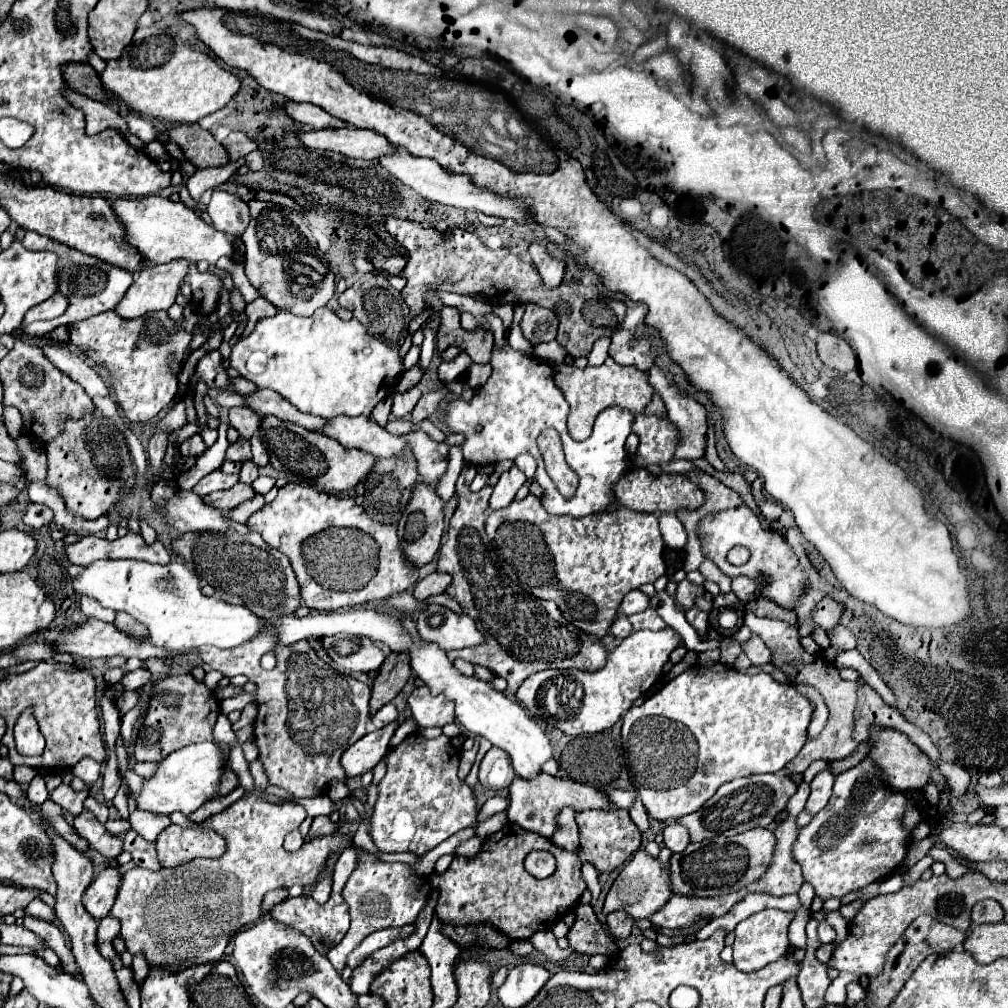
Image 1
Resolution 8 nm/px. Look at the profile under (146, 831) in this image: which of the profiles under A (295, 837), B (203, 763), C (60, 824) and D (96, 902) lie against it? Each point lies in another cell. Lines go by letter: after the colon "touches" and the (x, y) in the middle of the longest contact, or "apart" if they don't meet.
A: apart
B: touches (152, 812)
C: apart
D: apart

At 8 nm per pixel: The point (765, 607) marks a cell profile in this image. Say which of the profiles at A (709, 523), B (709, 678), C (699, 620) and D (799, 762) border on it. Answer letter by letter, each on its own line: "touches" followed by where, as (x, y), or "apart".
A: touches (776, 603)
B: apart
C: apart
D: touches (772, 617)

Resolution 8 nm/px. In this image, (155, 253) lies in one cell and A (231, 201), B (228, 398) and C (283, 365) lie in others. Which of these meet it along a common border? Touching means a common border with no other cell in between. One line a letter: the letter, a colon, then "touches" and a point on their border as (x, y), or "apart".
A: touches (221, 231)
B: apart
C: apart

